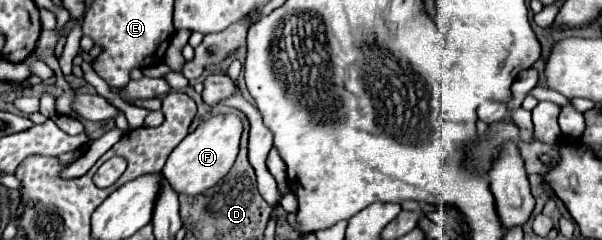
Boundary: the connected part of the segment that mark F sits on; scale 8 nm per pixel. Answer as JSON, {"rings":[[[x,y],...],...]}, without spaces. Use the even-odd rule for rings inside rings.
{"rings":[[[218,114],[208,120],[202,120],[200,126],[190,132],[168,156],[162,174],[178,194],[186,196],[196,196],[212,188],[222,176],[228,174],[232,168],[236,156],[238,156],[238,146],[240,146],[240,134],[242,134],[242,122],[236,114]]]}

